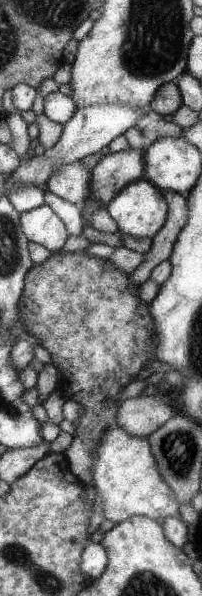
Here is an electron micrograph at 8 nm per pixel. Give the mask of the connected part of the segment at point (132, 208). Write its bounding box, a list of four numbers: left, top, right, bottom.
[105,178,168,238]

